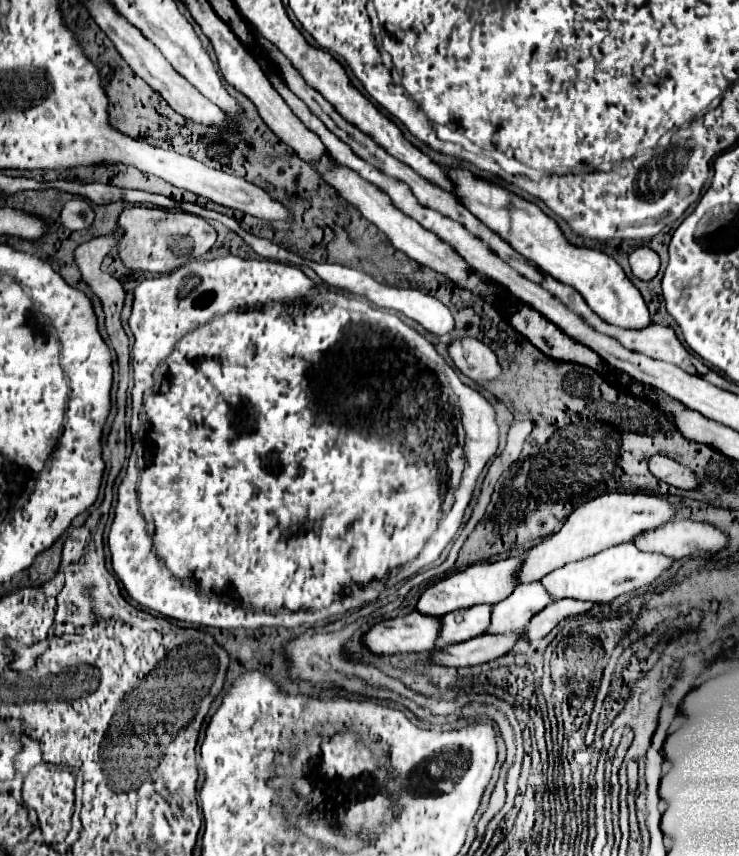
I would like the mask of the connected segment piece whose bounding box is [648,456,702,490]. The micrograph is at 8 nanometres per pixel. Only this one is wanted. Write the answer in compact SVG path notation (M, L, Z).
M652 456L648 460L648 466L656 478L660 478L666 484L672 484L676 488L698 490L698 486L702 486L700 478L688 466L682 466L680 462L674 462L666 456Z

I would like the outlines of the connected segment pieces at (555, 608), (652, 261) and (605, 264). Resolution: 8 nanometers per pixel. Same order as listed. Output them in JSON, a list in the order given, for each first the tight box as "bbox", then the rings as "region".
[{"bbox":[524,598,598,640],"region":[[[564,598],[564,600],[556,600],[550,606],[546,606],[540,614],[536,614],[530,624],[524,628],[526,640],[538,640],[542,636],[546,636],[554,626],[558,626],[560,620],[568,618],[568,616],[578,616],[578,614],[586,614],[590,610],[598,608],[596,602],[578,602],[574,598]]]},{"bbox":[630,246,660,280],"region":[[[640,246],[636,248],[630,258],[630,268],[632,268],[632,274],[640,280],[652,280],[656,274],[658,274],[658,268],[660,268],[660,258],[654,250],[650,250],[648,246]]]},{"bbox":[448,170,652,330],"region":[[[450,170],[448,178],[456,184],[456,192],[462,196],[464,206],[476,218],[480,218],[480,222],[484,222],[492,232],[502,236],[516,252],[524,254],[524,258],[534,262],[546,274],[550,274],[562,284],[576,288],[586,300],[586,304],[604,322],[626,328],[626,330],[640,330],[652,324],[652,318],[642,294],[628,280],[628,276],[616,264],[614,258],[598,250],[572,246],[560,232],[558,224],[550,216],[546,216],[536,204],[526,202],[524,198],[514,196],[508,190],[498,188],[490,182],[478,180],[468,170]]]}]

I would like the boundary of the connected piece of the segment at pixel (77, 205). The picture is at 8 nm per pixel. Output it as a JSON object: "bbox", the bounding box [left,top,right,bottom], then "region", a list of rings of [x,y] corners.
{"bbox":[60,196,94,230],"region":[[[74,196],[72,200],[62,204],[60,222],[68,230],[84,230],[94,222],[94,210],[90,208],[90,202],[80,196]]]}

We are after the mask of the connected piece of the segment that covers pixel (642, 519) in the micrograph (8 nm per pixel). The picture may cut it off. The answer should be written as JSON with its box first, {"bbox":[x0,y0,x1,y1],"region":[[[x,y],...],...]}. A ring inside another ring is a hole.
{"bbox":[518,492,678,582],"region":[[[612,492],[612,494],[598,496],[594,500],[588,500],[568,516],[560,532],[544,538],[542,542],[538,542],[534,548],[526,552],[518,580],[534,582],[544,578],[552,570],[564,566],[566,562],[594,556],[604,548],[616,546],[620,542],[632,542],[632,538],[636,538],[638,534],[656,530],[658,526],[672,522],[676,518],[676,512],[678,512],[676,506],[670,504],[668,500],[660,496],[644,494],[644,492]]]}

